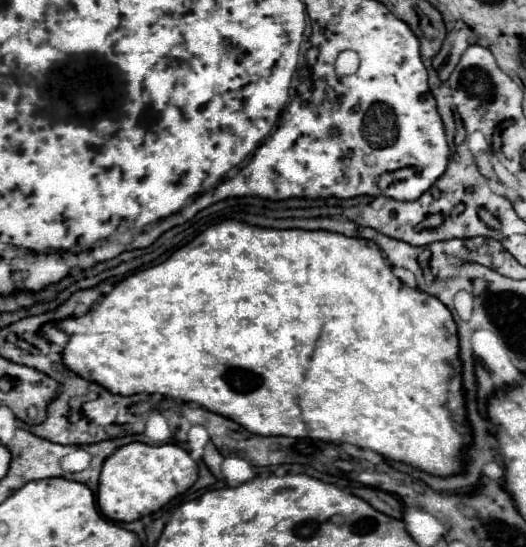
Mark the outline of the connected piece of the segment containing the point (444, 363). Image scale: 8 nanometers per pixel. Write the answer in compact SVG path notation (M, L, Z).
M227 219L207 227L191 243L176 249L163 263L137 271L119 281L111 293L103 295L103 299L89 309L89 313L81 317L73 315L61 321L49 321L39 329L39 335L49 343L63 347L61 357L71 371L83 379L99 383L111 393L159 393L181 401L193 401L213 413L233 419L257 435L285 435L297 439L309 437L329 443L351 443L355 447L367 447L383 457L405 461L417 469L441 477L459 473L463 469L461 455L463 449L471 445L471 431L463 407L457 327L449 309L437 297L401 283L393 275L391 265L381 255L379 247L373 241L361 237L347 237L323 229L269 229Z

